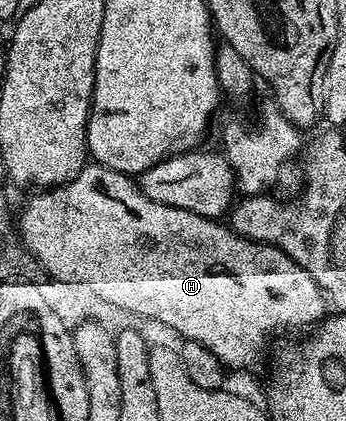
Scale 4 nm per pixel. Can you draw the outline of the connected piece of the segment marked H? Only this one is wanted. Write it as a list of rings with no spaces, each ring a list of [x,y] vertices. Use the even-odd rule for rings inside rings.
[[[88,163],[82,168],[80,175],[76,175],[76,179],[63,185],[55,185],[53,189],[35,192],[35,194],[35,197],[27,199],[22,214],[19,217],[17,215],[16,229],[26,252],[47,274],[51,273],[49,276],[53,280],[74,282],[85,286],[99,302],[107,301],[108,304],[115,305],[126,313],[135,313],[136,316],[147,317],[158,325],[167,325],[168,328],[175,329],[179,333],[179,338],[204,343],[204,347],[208,347],[208,351],[212,351],[212,355],[216,355],[216,359],[220,359],[227,370],[256,368],[265,359],[266,352],[270,349],[270,340],[277,333],[294,333],[297,329],[313,330],[327,316],[328,298],[316,283],[316,279],[312,279],[312,275],[308,275],[304,267],[297,265],[281,249],[277,249],[274,245],[249,241],[248,238],[233,233],[225,224],[204,215],[196,215],[192,211],[156,203],[148,199],[148,195],[144,195],[141,184],[133,176],[97,163]]]

